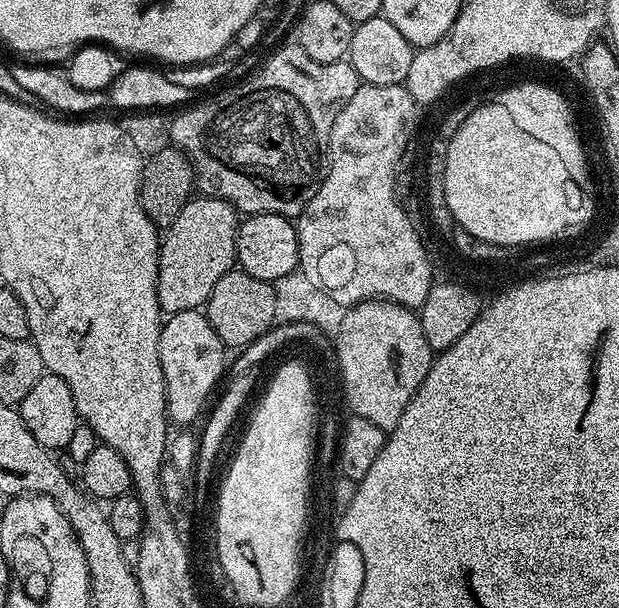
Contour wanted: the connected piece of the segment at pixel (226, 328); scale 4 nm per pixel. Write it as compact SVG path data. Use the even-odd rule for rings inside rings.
M234 267L218 283L214 283L214 291L210 291L208 304L206 306L208 322L218 335L218 339L232 351L239 351L247 347L250 343L260 340L262 335L266 335L277 324L275 317L275 291L273 286L262 279L254 279L254 275L244 272L239 267Z

